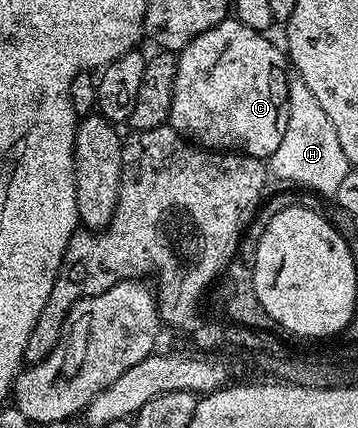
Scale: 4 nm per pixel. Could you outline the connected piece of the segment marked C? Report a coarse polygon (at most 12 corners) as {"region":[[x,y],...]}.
{"region":[[229,17],[176,61],[167,126],[271,160],[290,60]]}

